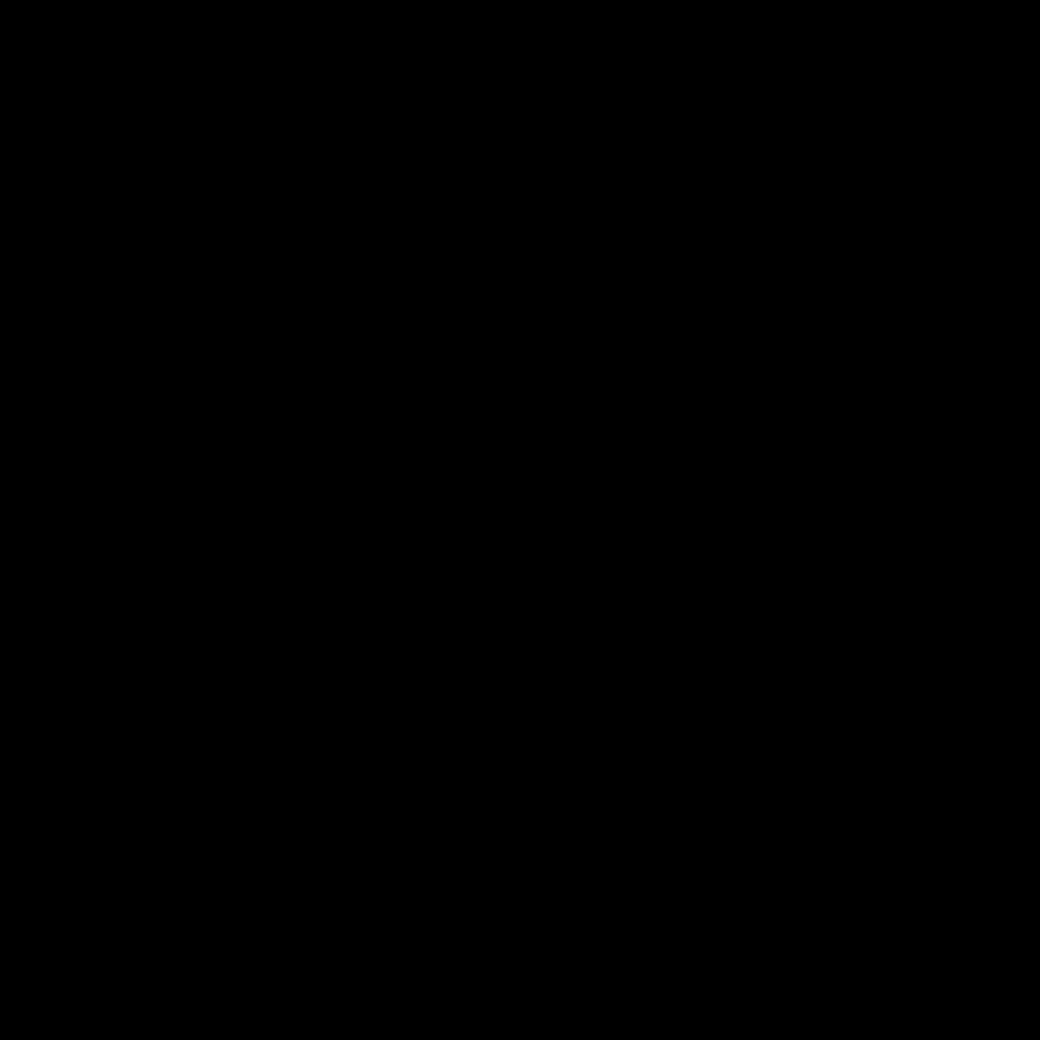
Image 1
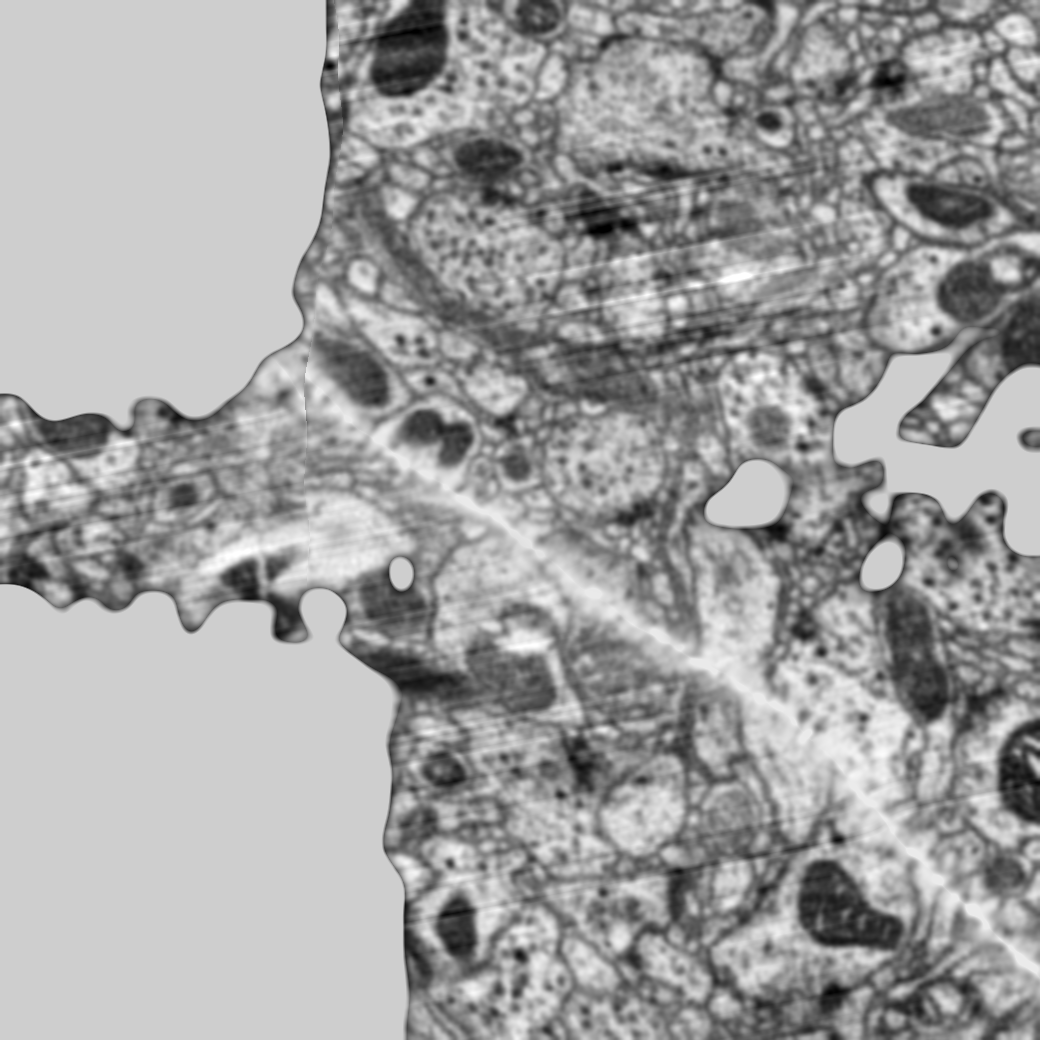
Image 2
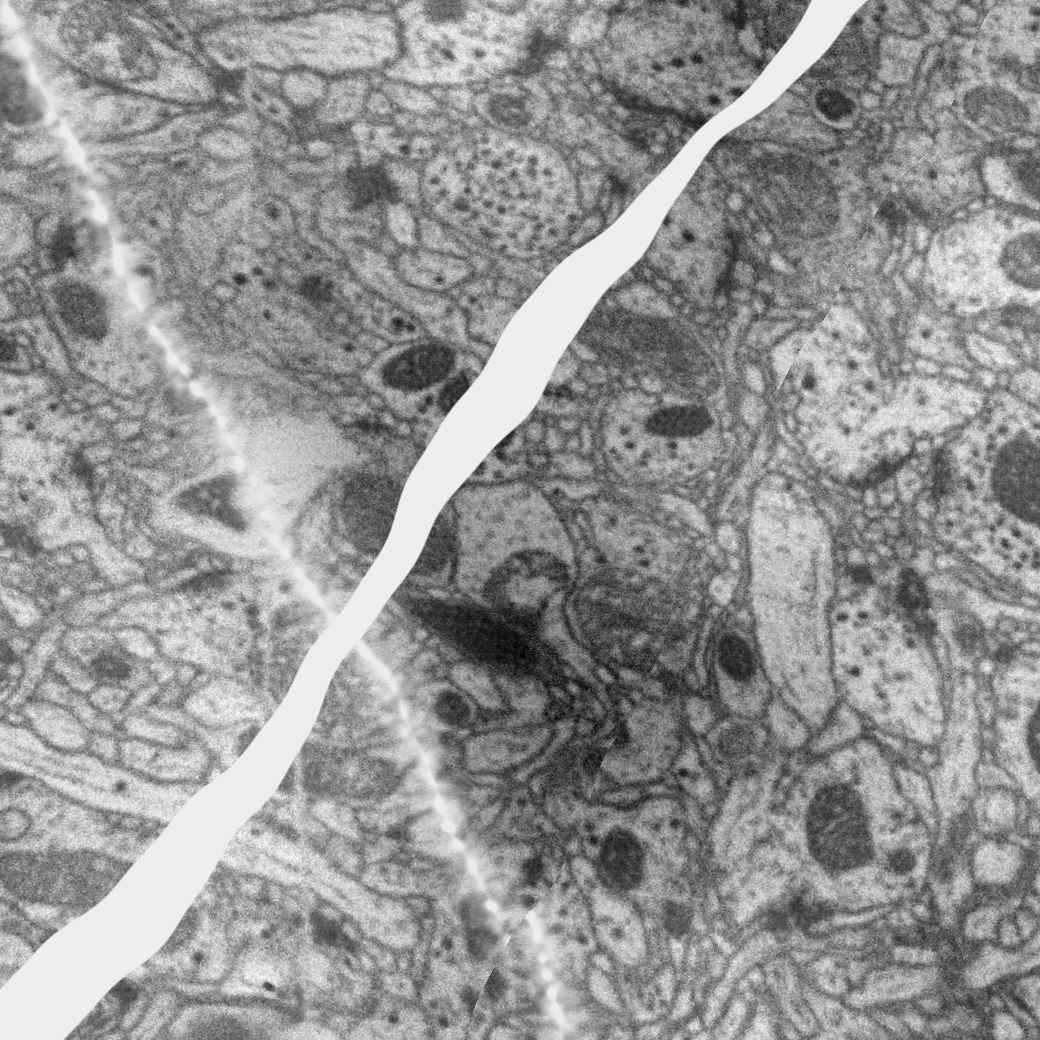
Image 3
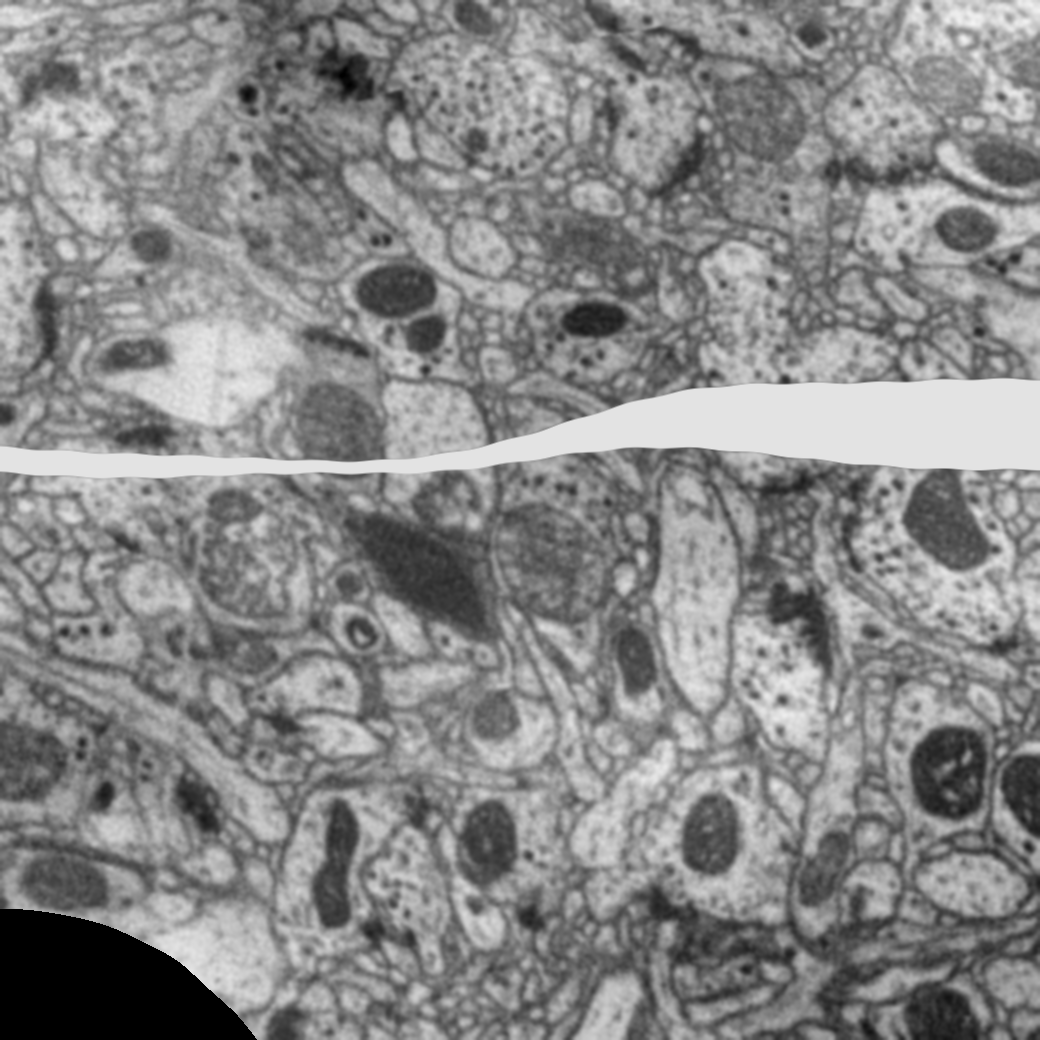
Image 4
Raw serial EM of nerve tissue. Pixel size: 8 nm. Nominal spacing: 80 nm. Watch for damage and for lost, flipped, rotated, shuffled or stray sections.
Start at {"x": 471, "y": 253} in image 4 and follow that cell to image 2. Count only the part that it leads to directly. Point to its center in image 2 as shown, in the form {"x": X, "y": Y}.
{"x": 496, "y": 390}

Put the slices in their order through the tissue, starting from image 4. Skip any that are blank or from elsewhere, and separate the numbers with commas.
4, 3, 2

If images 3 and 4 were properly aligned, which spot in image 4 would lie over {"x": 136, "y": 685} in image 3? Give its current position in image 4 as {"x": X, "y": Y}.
{"x": 66, "y": 553}

